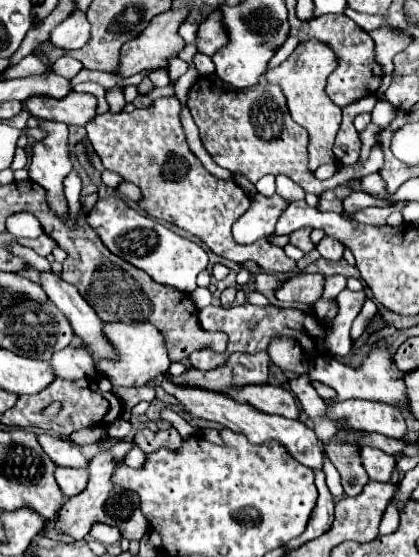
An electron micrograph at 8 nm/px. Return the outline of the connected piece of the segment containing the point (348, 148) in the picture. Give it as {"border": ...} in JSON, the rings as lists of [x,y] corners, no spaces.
{"border":[[[367,96],[342,108],[342,126],[336,136],[336,144],[332,148],[336,160],[342,162],[342,166],[356,164],[358,156],[360,156],[362,142],[360,142],[360,136],[354,128],[354,118],[360,113],[370,113],[377,102],[377,98]]]}

